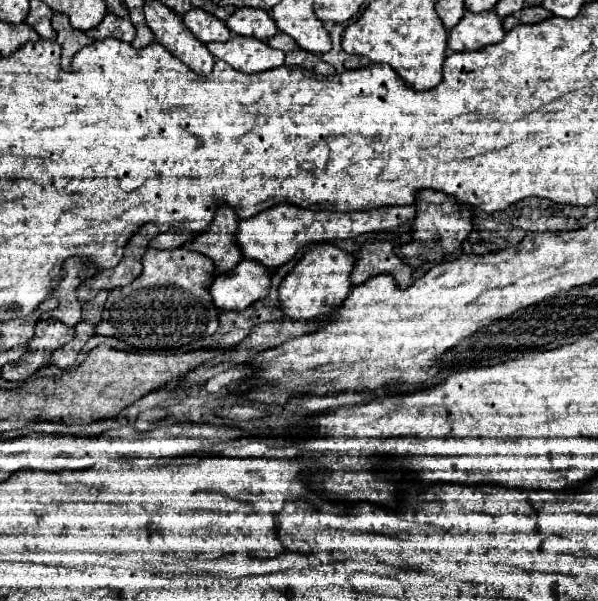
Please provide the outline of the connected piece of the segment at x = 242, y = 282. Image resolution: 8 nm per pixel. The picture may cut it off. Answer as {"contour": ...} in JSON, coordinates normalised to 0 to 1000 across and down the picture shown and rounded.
{"contour":[[[405,431],[385,454],[361,458],[348,488],[368,517],[401,517],[431,498],[441,498],[452,481],[452,451],[428,438]]]}

